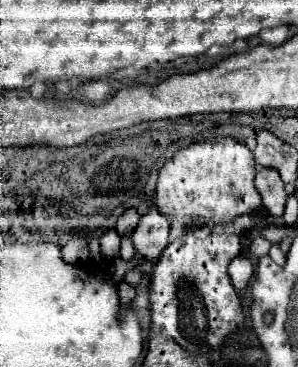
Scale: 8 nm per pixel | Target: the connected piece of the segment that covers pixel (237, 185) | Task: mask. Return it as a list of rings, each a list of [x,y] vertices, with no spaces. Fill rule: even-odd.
[[[214,138],[214,140],[190,144],[188,148],[178,150],[174,154],[174,158],[168,160],[164,164],[164,168],[160,170],[154,204],[162,216],[166,216],[168,220],[178,220],[184,226],[228,224],[234,218],[250,214],[262,206],[262,198],[254,186],[254,176],[256,176],[256,162],[254,162],[254,156],[246,144],[242,144],[234,138]]]

